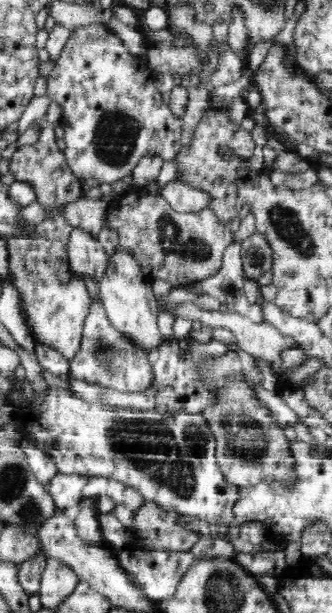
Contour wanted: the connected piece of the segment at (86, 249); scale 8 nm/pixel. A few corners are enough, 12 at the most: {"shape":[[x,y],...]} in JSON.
{"shape":[[82,230],[68,242],[73,273],[100,282],[110,258]]}

